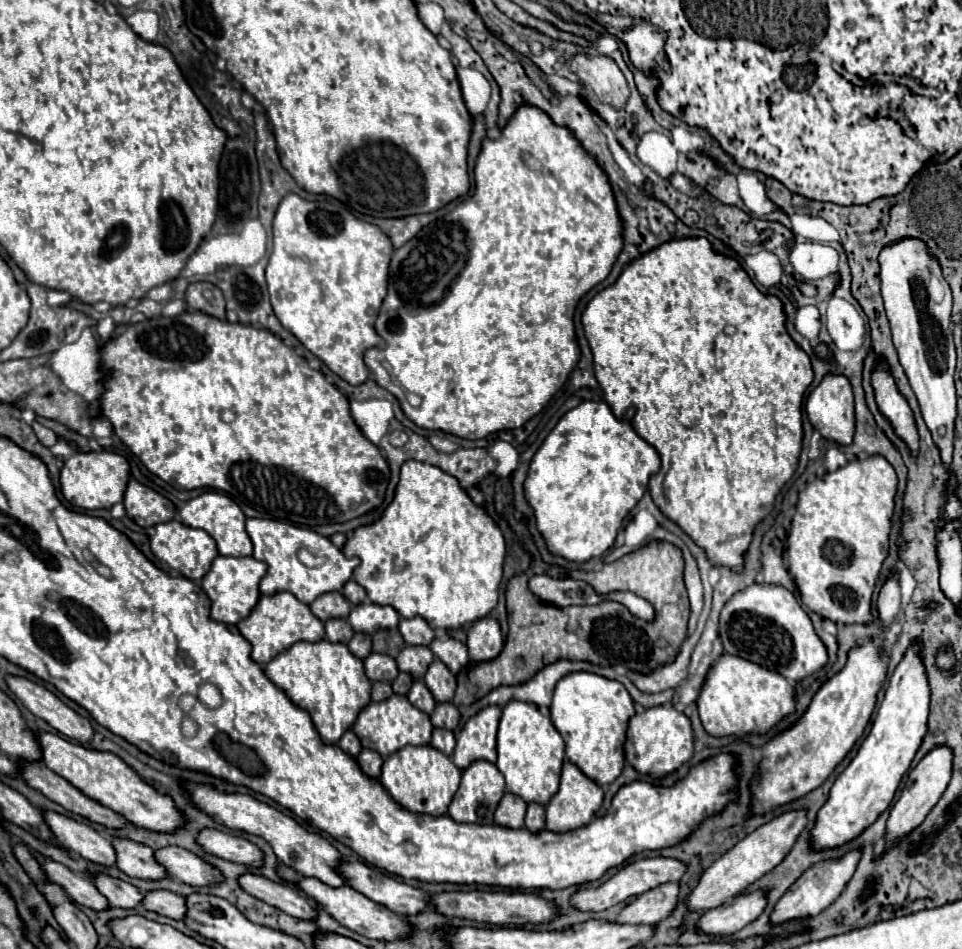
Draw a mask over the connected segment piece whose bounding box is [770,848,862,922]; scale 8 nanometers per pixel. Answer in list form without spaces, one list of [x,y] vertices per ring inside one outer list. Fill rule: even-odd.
[[[862,848],[850,850],[846,852],[842,858],[832,858],[832,860],[824,860],[818,864],[812,864],[790,888],[788,892],[778,900],[774,912],[772,912],[772,922],[784,922],[784,920],[794,920],[794,918],[806,918],[806,916],[816,916],[818,912],[822,912],[826,906],[830,906],[840,892],[844,890],[844,886],[848,884],[848,880],[852,878],[858,862],[862,856]]]

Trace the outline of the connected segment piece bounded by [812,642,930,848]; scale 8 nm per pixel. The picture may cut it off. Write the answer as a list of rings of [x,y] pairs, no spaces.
[[[914,642],[896,666],[886,696],[872,722],[870,734],[860,744],[858,754],[852,758],[848,768],[836,778],[828,802],[818,812],[818,820],[812,830],[814,848],[832,848],[856,838],[880,816],[880,812],[890,806],[902,776],[908,772],[910,762],[914,760],[926,736],[926,720],[930,712],[930,684],[920,652],[922,646]]]

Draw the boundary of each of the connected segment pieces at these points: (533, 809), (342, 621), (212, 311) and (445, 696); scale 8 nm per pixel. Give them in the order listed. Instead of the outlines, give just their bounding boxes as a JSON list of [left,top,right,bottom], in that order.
[[524,802,544,832],[326,618,354,644],[186,282,226,320],[424,658,456,702]]

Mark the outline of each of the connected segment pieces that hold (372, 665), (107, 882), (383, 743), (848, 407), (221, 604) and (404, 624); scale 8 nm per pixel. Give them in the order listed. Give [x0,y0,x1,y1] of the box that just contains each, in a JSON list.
[[364,652,398,682],[94,876,144,908],[352,694,434,758],[806,374,854,444],[202,556,266,624],[400,616,434,646]]

